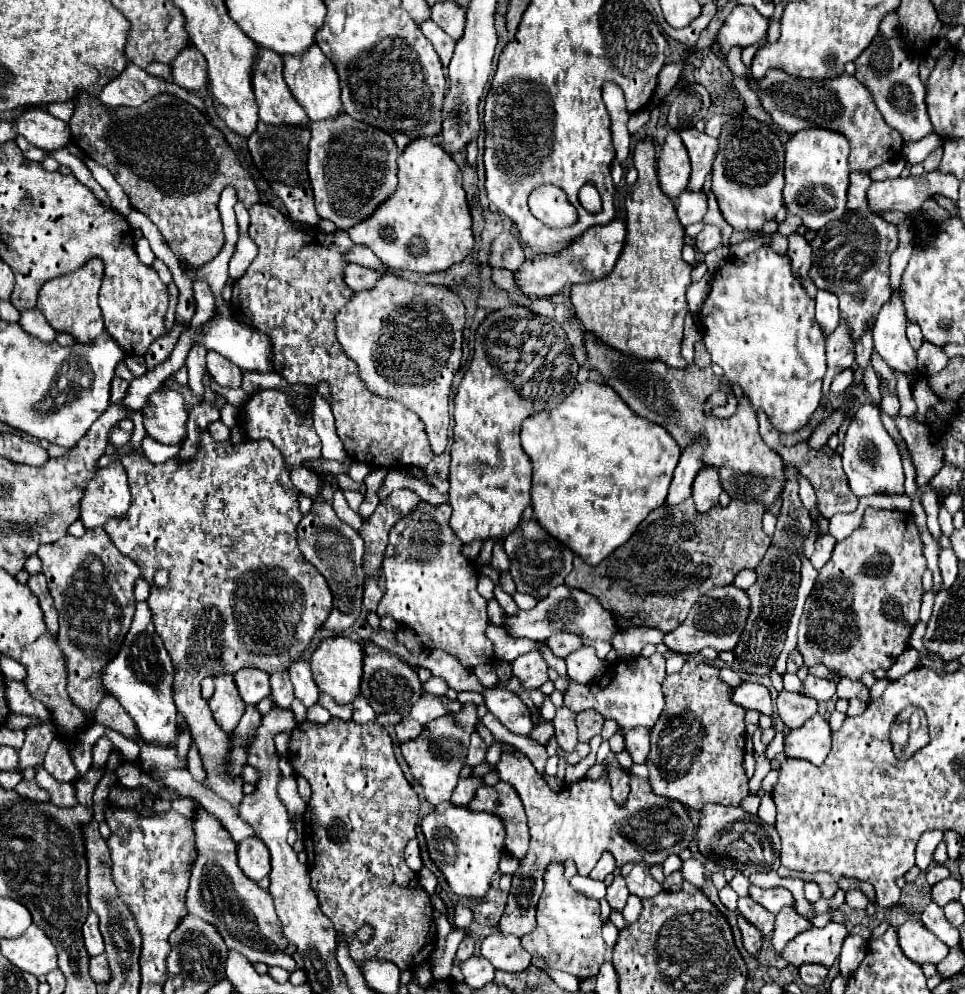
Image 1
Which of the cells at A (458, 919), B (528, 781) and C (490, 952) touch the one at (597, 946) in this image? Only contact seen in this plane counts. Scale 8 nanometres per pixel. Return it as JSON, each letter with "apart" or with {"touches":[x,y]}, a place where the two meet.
{"A":"apart","B":{"touches":[540,896]},"C":{"touches":[524,948]}}

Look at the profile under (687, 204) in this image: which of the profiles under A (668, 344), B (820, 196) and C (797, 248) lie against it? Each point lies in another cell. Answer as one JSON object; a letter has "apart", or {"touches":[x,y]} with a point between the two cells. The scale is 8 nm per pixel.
{"A":{"touches":[677,215]},"B":"apart","C":"apart"}

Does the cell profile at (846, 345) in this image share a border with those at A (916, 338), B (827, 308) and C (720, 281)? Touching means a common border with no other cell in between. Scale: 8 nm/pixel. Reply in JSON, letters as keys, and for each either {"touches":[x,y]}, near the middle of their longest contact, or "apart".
{"A":"apart","B":{"touches":[834,328]},"C":{"touches":[826,367]}}

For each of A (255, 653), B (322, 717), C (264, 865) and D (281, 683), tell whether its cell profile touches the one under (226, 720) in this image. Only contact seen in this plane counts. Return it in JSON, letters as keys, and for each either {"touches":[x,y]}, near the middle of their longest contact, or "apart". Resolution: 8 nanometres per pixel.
{"A":{"touches":[215,719]},"B":"apart","C":"apart","D":"apart"}

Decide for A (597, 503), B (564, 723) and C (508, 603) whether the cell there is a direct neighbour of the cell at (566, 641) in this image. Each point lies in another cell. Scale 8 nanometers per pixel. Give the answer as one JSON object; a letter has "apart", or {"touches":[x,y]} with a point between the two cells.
{"A":"apart","B":"apart","C":"apart"}

